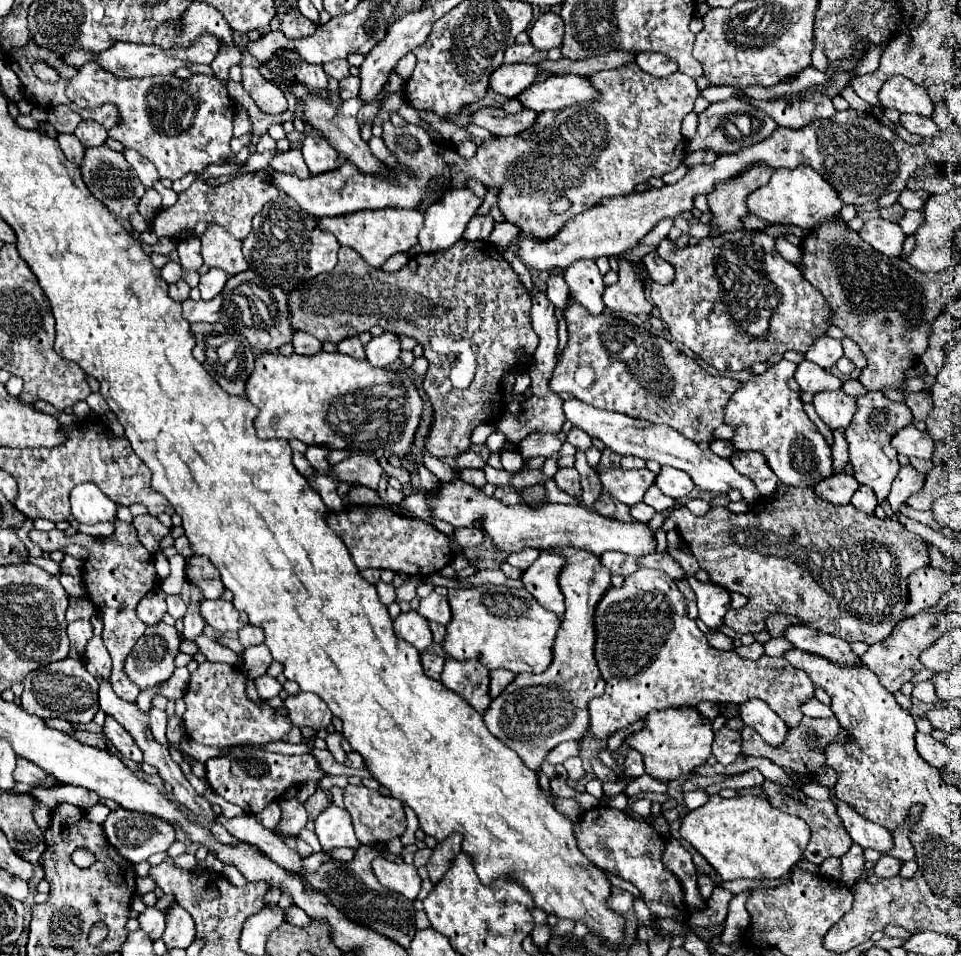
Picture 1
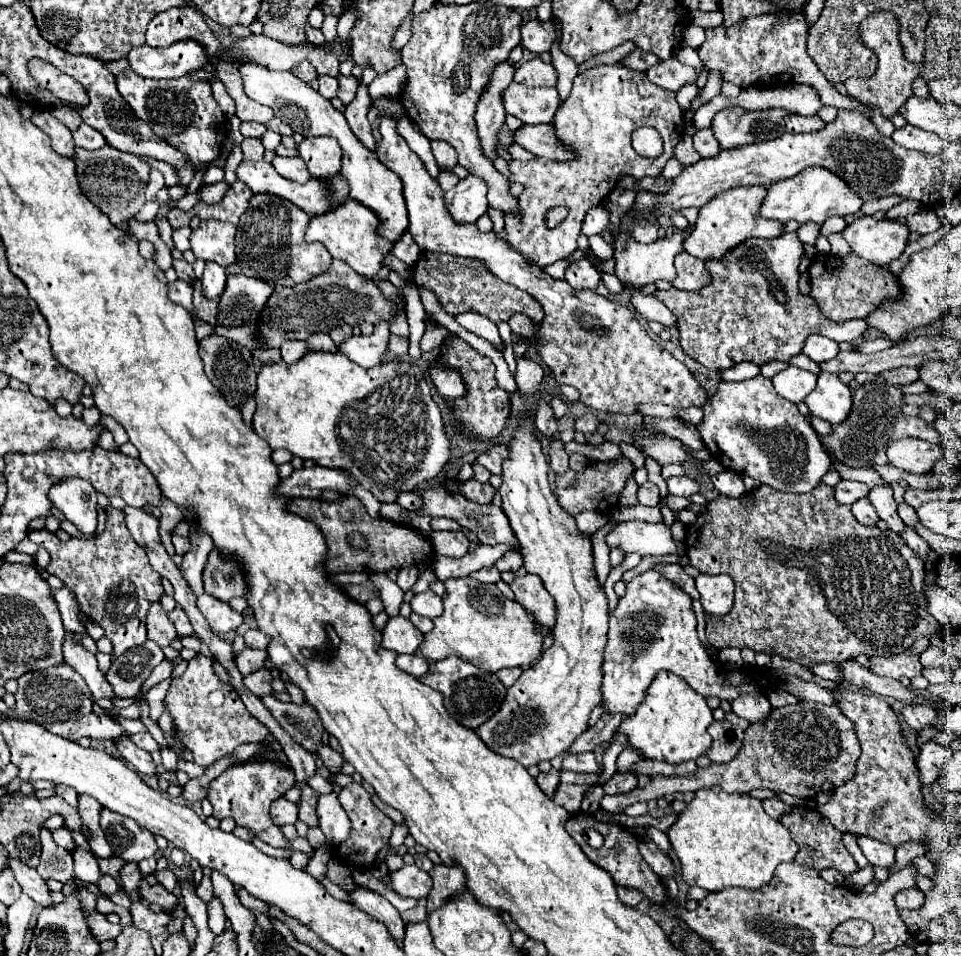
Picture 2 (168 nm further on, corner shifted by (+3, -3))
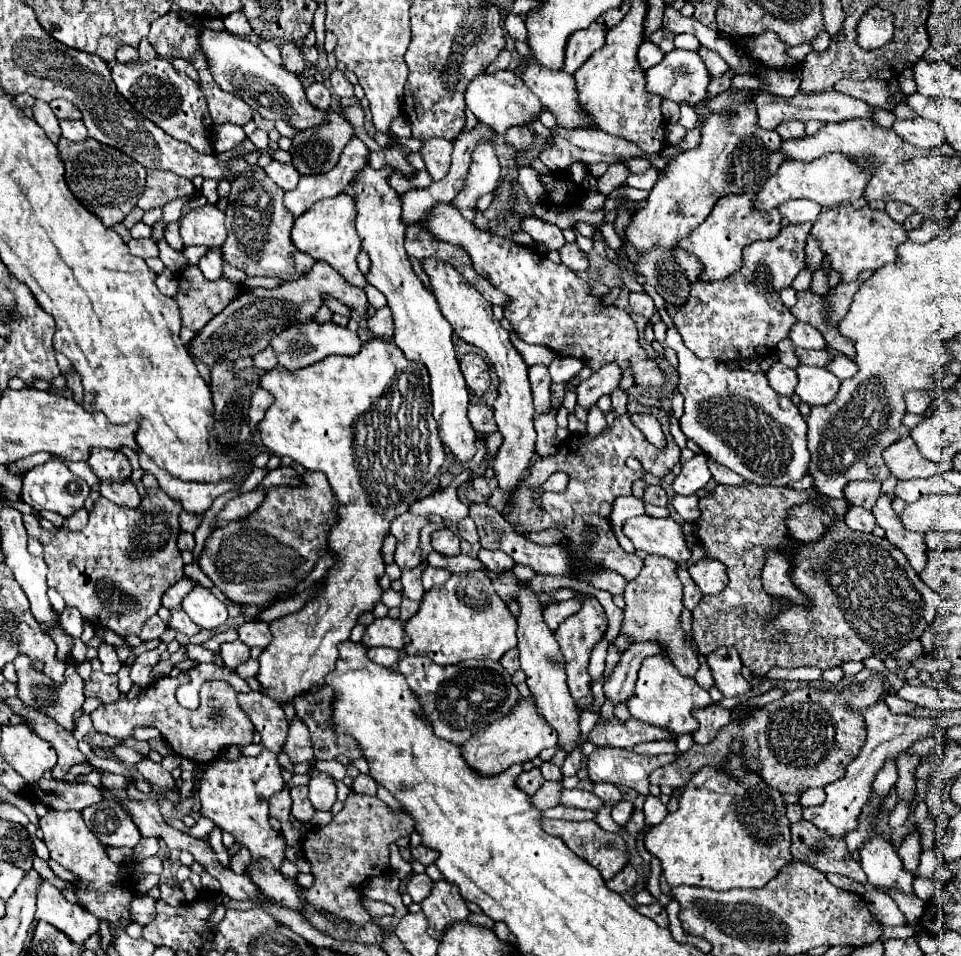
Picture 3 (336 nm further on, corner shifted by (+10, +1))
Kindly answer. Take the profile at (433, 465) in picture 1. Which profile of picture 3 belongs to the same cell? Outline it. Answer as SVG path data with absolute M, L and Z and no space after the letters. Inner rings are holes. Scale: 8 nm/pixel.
M475 476L473 478L473 486L475 486L475 490L479 492L479 494L483 494L483 496L491 496L491 492L497 488L497 480L495 478L487 478L487 476Z

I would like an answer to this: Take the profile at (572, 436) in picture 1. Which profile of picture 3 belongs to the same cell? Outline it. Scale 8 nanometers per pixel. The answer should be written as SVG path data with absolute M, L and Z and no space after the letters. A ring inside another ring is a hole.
M615 362L601 366L597 372L591 374L591 378L583 380L579 384L579 388L575 390L577 404L581 404L585 410L589 410L591 406L597 404L597 400L603 394L611 394L613 390L617 390L619 382L621 382L621 368Z

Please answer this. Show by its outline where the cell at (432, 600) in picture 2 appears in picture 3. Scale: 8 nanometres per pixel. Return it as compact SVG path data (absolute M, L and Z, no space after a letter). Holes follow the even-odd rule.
M415 566L411 570L401 570L401 584L403 584L403 596L421 602L425 590L421 586L421 566Z

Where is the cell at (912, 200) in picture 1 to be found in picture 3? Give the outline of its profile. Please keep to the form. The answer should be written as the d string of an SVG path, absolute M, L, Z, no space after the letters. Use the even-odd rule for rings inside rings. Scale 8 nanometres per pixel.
M889 202L885 210L887 210L887 214L889 214L895 222L899 222L899 224L903 224L903 220L913 214L913 208L909 208L907 204L901 204L901 202Z

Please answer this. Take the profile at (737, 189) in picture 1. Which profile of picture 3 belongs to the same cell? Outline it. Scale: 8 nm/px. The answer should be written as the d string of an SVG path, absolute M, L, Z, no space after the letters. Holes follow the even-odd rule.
M723 196L719 200L707 220L699 224L687 238L679 240L677 248L693 254L703 264L703 274L699 280L725 280L741 268L743 254L741 250L757 240L771 240L781 230L781 216L777 210L759 212L755 210L755 196Z

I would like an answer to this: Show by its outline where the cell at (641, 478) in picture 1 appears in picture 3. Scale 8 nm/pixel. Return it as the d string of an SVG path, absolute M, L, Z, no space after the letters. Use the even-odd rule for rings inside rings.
M649 486L645 490L643 502L645 504L655 504L655 506L667 506L669 504L669 498L667 498L667 494L665 494L665 490L661 486Z

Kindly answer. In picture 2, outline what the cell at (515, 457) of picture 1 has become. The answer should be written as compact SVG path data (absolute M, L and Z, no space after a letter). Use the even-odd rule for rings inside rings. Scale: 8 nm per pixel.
M494 446L482 454L478 454L476 462L482 464L486 470L490 470L492 474L502 474L502 462L508 458L508 450L502 446Z

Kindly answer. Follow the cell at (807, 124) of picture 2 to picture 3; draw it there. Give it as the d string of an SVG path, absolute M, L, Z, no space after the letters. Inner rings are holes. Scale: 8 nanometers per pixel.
M783 122L779 124L779 128L775 128L777 134L783 140L791 140L791 138L803 138L805 136L805 126L801 122Z

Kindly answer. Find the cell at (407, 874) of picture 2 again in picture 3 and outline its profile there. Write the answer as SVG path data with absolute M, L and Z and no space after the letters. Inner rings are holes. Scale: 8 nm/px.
M415 874L407 884L407 892L411 894L413 902L425 900L429 896L431 888L433 888L433 880L427 874Z

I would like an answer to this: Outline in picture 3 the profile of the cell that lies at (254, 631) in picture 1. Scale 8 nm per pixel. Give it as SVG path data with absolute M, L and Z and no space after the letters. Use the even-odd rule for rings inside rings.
M245 622L237 632L239 632L239 640L245 642L249 648L253 646L265 648L271 642L271 632L267 622Z

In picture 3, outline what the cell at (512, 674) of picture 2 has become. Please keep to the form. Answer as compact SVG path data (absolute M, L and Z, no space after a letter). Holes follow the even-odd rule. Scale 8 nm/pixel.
M517 648L505 652L499 662L503 664L503 668L505 668L509 674L513 674L513 672L519 668L519 652L517 652Z

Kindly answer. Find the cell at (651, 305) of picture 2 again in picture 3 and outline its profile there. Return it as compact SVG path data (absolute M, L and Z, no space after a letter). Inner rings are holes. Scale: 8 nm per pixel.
M675 328L667 330L665 344L673 348L679 356L677 372L679 372L679 392L685 398L685 412L679 418L683 434L693 440L707 456L715 462L727 466L743 480L759 484L759 486L787 486L793 480L799 480L807 474L809 468L809 450L807 450L807 424L799 414L797 406L787 398L777 394L769 384L765 374L757 376L747 370L729 370L723 362L711 358L697 358L693 352L685 348L681 336Z

